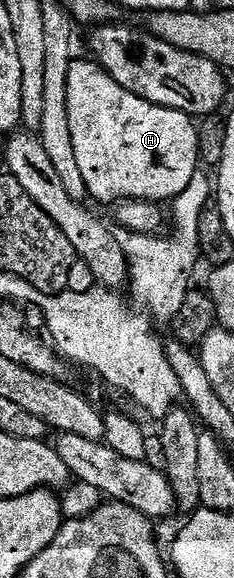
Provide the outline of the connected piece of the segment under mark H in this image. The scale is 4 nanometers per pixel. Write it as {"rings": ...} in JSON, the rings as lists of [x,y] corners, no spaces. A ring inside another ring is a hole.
{"rings":[[[73,61],[70,65],[70,77],[66,81],[66,109],[70,109],[70,138],[74,141],[74,153],[78,160],[78,170],[82,173],[82,181],[86,181],[86,189],[89,196],[93,200],[96,198],[100,203],[119,205],[126,199],[141,199],[147,203],[157,205],[164,205],[164,202],[167,204],[169,201],[178,198],[179,194],[186,189],[186,185],[190,184],[190,179],[194,177],[201,166],[200,154],[198,153],[197,124],[194,122],[193,116],[181,111],[175,111],[169,107],[159,107],[134,93],[124,91],[122,85],[118,85],[118,81],[114,81],[114,77],[110,77],[110,73],[106,73],[100,68],[100,64],[95,61],[89,61],[89,63]]]}

